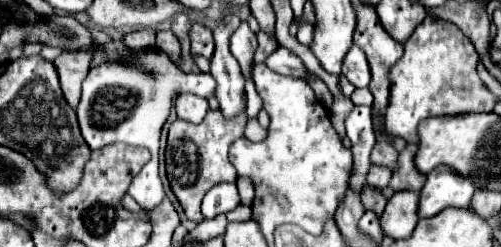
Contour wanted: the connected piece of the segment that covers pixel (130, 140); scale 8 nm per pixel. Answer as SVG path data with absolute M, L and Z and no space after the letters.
M131 49L121 61L101 63L93 67L83 81L83 95L77 107L77 117L81 125L83 139L91 151L101 149L111 143L125 143L147 147L151 151L149 163L136 175L128 189L128 194L143 207L155 209L165 197L163 183L157 173L157 151L161 127L169 119L171 101L177 91L193 93L199 97L209 97L215 93L215 79L209 73L183 73L163 51L159 49Z

